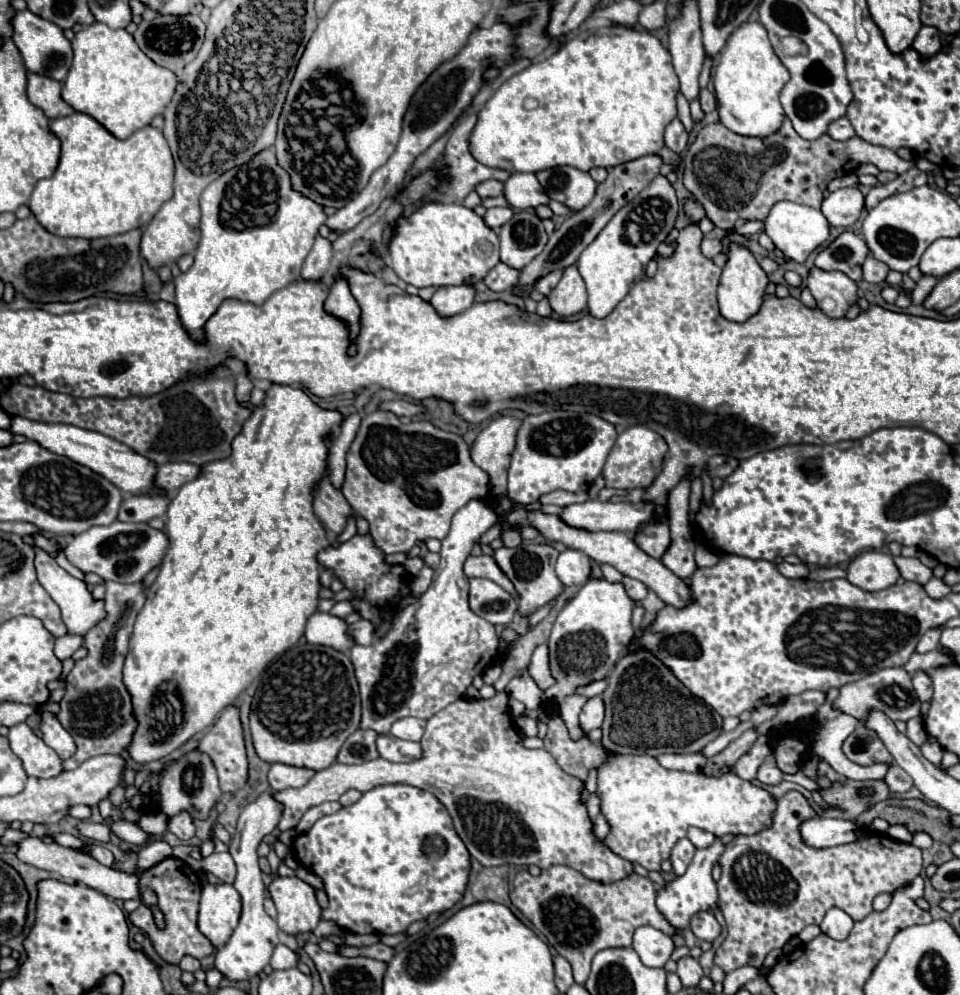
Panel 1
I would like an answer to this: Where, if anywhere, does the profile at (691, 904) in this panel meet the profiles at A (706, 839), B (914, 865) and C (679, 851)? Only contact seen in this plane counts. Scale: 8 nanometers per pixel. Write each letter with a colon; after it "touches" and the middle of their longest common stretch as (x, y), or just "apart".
A: touches (708, 845)
B: touches (718, 894)
C: touches (687, 866)

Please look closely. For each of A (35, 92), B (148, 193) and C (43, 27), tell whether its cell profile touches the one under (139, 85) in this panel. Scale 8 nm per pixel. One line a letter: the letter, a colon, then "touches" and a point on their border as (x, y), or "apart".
A: touches (64, 99)
B: touches (108, 129)
C: touches (71, 62)

